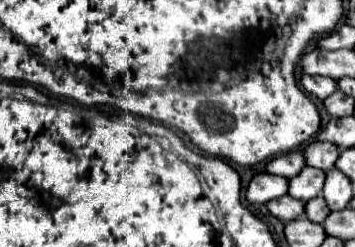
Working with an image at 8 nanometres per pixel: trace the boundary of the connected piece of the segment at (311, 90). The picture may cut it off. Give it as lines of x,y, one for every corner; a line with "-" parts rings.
302,76
300,78
300,84
302,84
302,88
308,92
308,94
312,94
312,96
316,96
316,98
320,98
320,100
324,100
326,96
330,96
336,88
334,88
334,80
328,80
328,78
324,78
324,76

